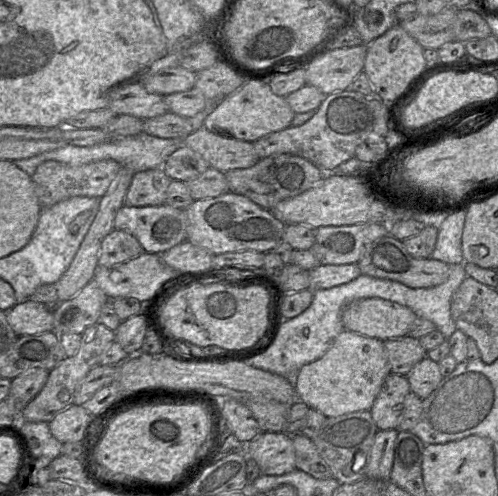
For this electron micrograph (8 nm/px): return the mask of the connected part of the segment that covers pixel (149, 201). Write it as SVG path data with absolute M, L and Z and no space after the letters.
M162 167L136 172L125 196L129 206L158 206L166 203L171 179Z

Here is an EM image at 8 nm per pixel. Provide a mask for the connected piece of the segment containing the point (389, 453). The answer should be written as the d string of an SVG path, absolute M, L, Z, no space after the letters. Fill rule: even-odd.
M397 429L377 431L370 453L370 461L366 467L365 478L389 480L397 435Z

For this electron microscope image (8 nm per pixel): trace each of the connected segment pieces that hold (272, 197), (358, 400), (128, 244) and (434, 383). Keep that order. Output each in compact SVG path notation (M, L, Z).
M282 153L261 158L249 168L229 170L225 175L229 192L246 196L263 208L272 209L278 202L297 196L320 183L325 173L306 158Z
M344 329L320 359L300 368L293 384L298 400L325 417L337 417L370 410L390 373L384 341Z
M114 229L102 240L98 266L112 267L133 259L144 251L139 241L130 233Z
M427 356L415 364L406 377L411 392L422 400L427 398L443 379L439 364Z

